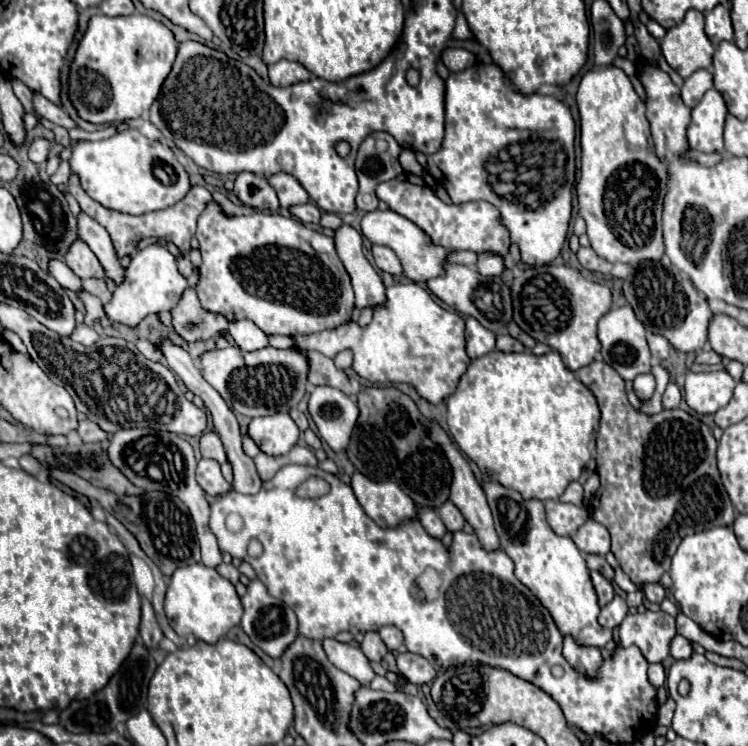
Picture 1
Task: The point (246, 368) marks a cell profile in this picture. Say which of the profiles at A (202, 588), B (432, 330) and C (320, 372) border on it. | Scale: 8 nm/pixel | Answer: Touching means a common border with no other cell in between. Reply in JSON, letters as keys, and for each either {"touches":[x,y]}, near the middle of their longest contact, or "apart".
{"A":"apart","B":{"touches":[299,348]},"C":{"touches":[309,368]}}

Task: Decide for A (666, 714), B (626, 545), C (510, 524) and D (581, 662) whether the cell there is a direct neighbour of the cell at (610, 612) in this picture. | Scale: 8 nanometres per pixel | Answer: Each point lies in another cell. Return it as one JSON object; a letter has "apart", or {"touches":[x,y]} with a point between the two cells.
{"A":"apart","B":"apart","C":{"touches":[600,624]},"D":"apart"}

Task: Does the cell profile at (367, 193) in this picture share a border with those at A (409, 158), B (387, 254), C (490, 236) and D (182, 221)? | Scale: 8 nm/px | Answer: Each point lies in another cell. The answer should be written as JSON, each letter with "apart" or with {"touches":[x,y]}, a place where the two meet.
{"A":{"touches":[399,161]},"B":"apart","C":{"touches":[382,182]},"D":"apart"}

